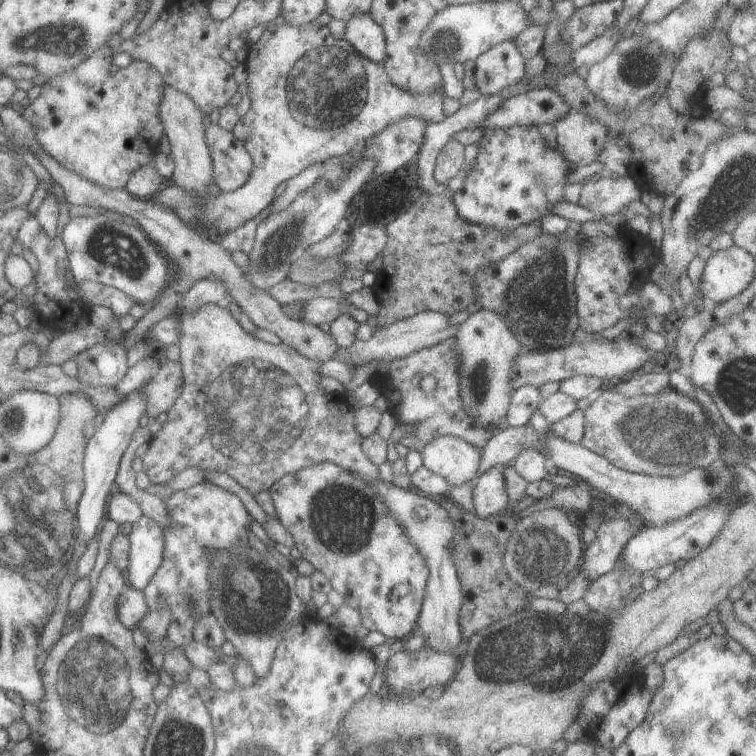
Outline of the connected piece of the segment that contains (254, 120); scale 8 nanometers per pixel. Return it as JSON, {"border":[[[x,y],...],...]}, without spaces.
{"border":[[[315,20],[301,25],[289,26],[282,23],[278,26],[272,22],[265,23],[265,29],[254,43],[248,43],[246,66],[247,95],[249,108],[234,124],[232,134],[243,141],[247,154],[251,156],[253,166],[249,178],[237,190],[222,194],[220,191],[207,196],[193,196],[177,188],[175,184],[164,183],[159,192],[151,198],[155,204],[161,204],[177,214],[177,218],[193,231],[193,224],[205,224],[209,230],[217,230],[218,234],[240,228],[261,212],[273,200],[273,190],[280,182],[303,172],[313,162],[324,162],[329,156],[345,154],[363,139],[373,138],[379,130],[395,124],[403,118],[417,118],[441,122],[445,115],[441,109],[444,91],[441,86],[435,88],[429,96],[409,94],[395,84],[383,70],[382,64],[375,64],[363,54],[359,54],[343,38],[336,38],[329,30],[329,24],[318,24]]]}

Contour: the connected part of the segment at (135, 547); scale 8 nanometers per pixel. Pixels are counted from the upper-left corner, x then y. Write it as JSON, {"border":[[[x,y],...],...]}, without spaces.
{"border":[[[141,515],[127,535],[129,564],[124,572],[126,586],[143,591],[163,562],[163,527],[153,518]]]}

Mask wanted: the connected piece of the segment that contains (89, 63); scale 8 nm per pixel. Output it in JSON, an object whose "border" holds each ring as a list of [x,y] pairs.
{"border":[[[105,45],[92,52],[83,62],[79,62],[71,72],[48,78],[42,84],[39,95],[26,108],[17,108],[11,103],[11,109],[19,112],[35,132],[35,142],[45,154],[49,154],[57,164],[75,172],[83,180],[103,188],[124,188],[129,176],[141,166],[151,164],[154,150],[164,134],[159,120],[159,102],[163,98],[164,82],[159,71],[141,60],[131,60],[127,66],[117,72],[109,72],[113,50]]]}

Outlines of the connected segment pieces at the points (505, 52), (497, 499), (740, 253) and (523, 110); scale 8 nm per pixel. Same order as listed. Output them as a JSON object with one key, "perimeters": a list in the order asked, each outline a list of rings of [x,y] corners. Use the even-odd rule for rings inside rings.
{"perimeters":[[[[513,39],[503,40],[475,58],[473,78],[480,96],[501,94],[523,80],[523,58]]],[[[491,466],[477,478],[472,488],[472,500],[477,518],[504,514],[508,502],[503,467]]],[[[739,246],[712,251],[705,261],[696,296],[708,304],[725,302],[747,288],[754,270],[755,257]]],[[[547,86],[531,89],[505,98],[499,108],[485,116],[479,128],[509,128],[509,126],[539,126],[555,122],[569,112],[569,104]]]]}

